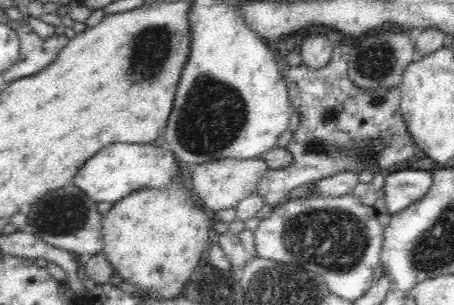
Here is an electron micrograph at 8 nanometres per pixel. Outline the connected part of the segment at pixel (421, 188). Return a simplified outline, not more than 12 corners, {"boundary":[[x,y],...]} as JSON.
{"boundary":[[395,170],[383,196],[389,213],[399,213],[432,186],[432,171]]}

